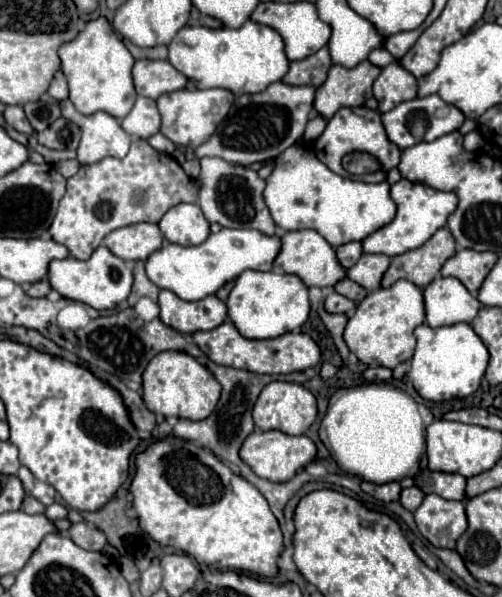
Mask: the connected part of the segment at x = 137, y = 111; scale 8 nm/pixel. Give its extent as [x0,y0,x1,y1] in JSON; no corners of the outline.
[120,96,160,138]

